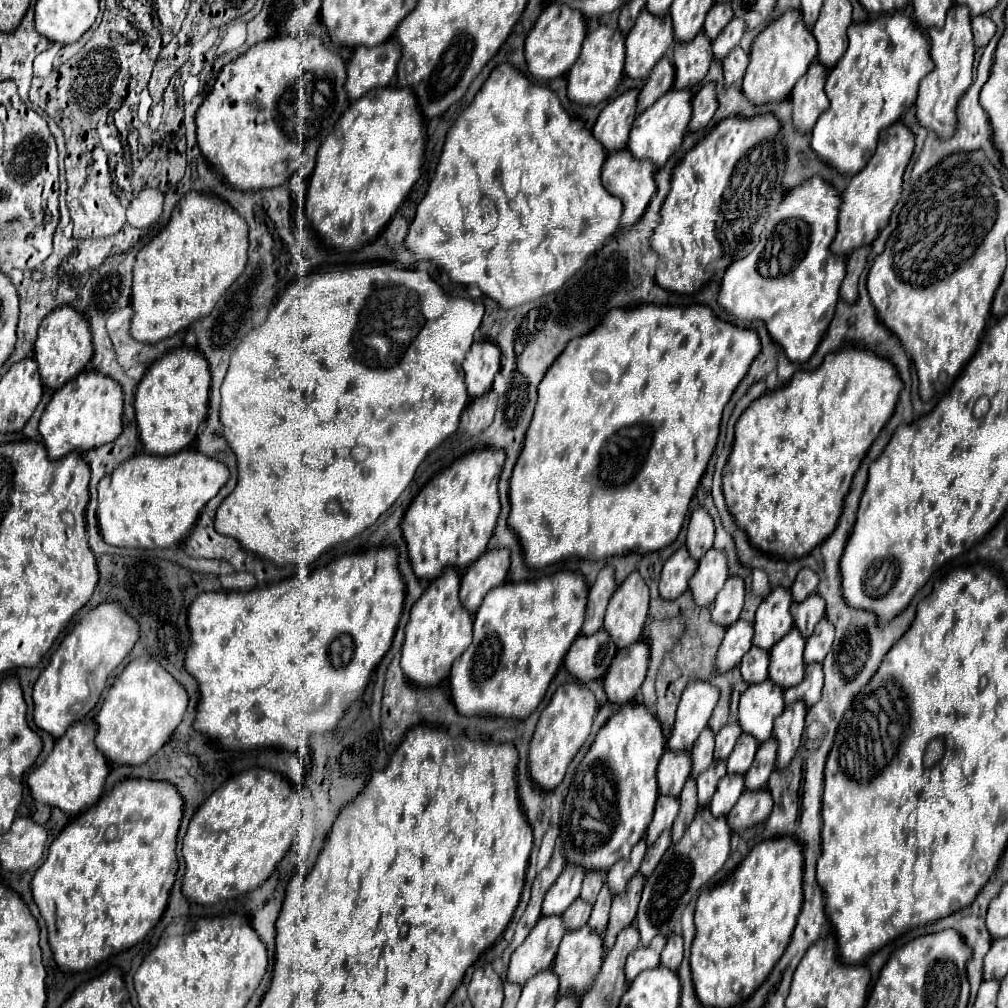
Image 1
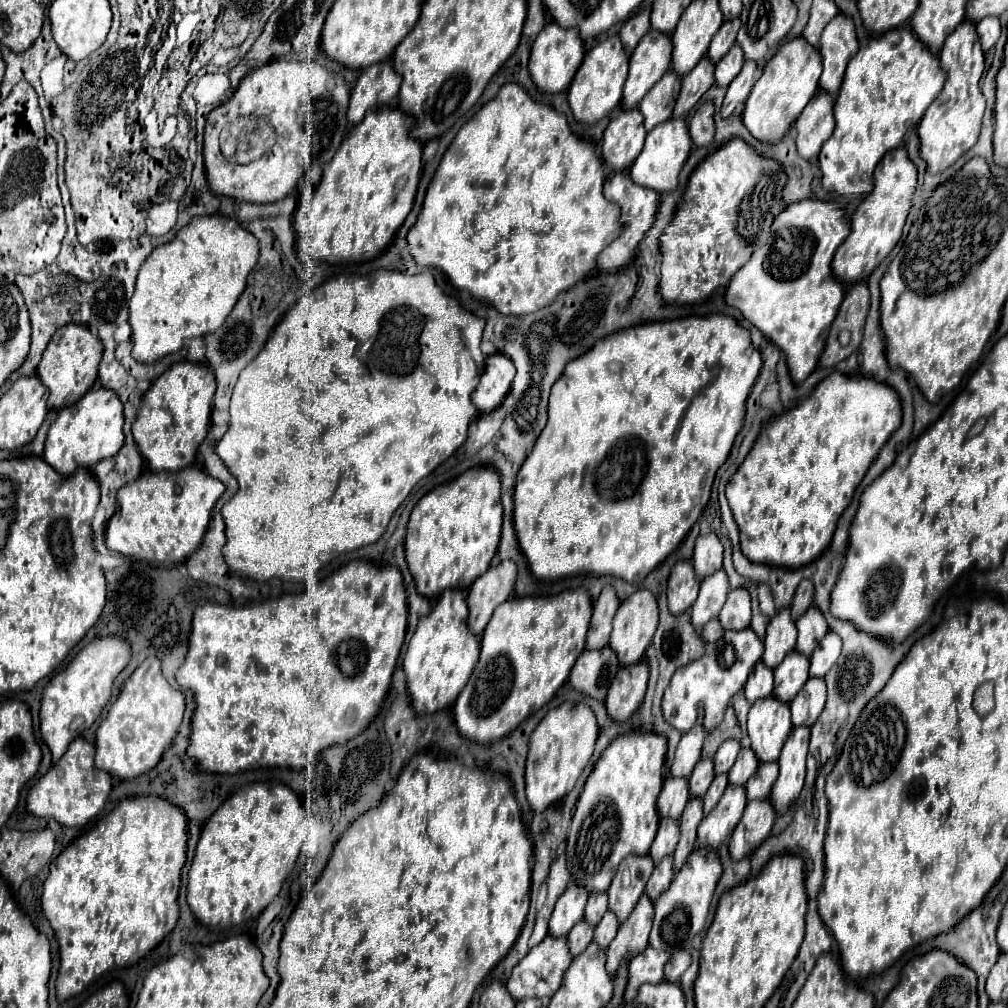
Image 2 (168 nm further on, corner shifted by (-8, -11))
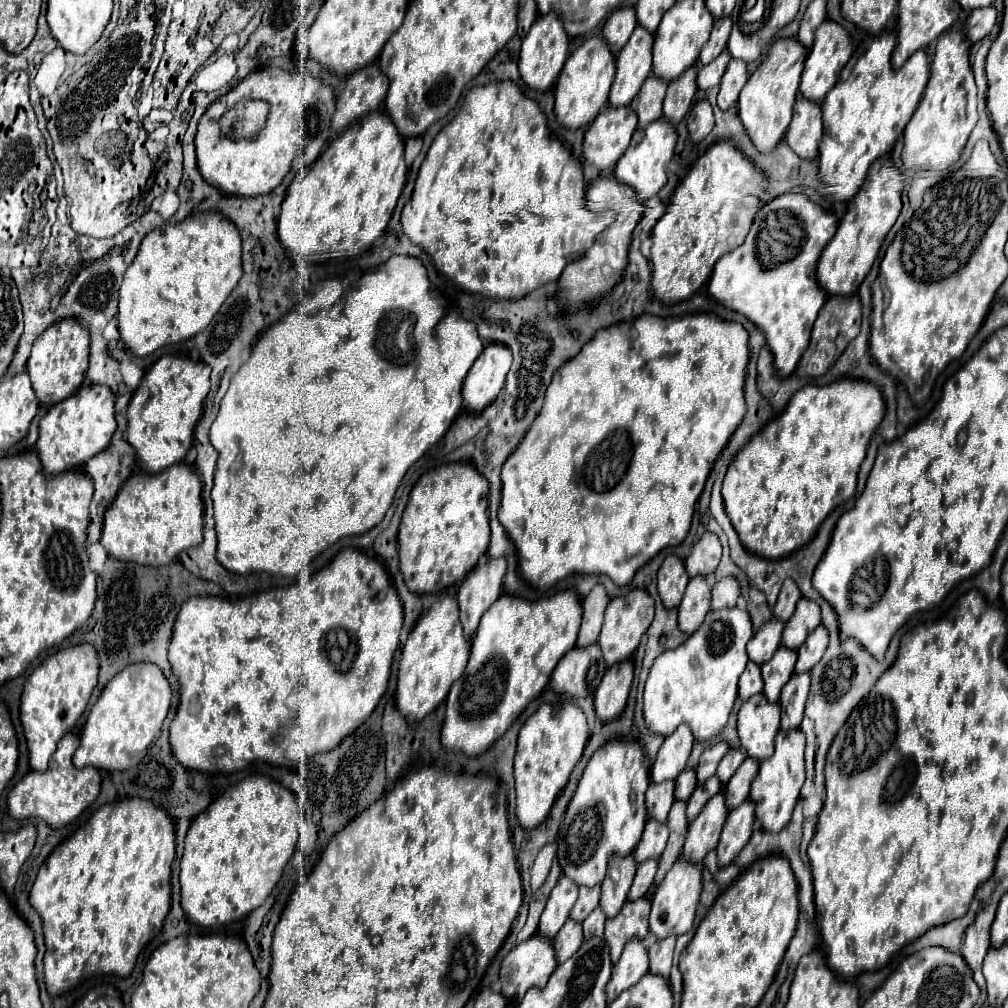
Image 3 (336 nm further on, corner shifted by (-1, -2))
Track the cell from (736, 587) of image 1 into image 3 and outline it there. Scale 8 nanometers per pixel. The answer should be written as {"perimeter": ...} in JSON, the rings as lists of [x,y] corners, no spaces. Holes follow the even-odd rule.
{"perimeter":[[[722,578],[714,584],[712,588],[712,596],[710,596],[710,602],[712,602],[712,610],[722,610],[722,608],[732,608],[736,606],[736,600],[740,596],[740,586],[738,586],[738,580],[736,578]]]}

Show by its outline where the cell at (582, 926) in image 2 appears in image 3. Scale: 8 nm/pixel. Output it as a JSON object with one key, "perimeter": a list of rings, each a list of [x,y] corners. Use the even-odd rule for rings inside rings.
{"perimeter":[[[566,920],[566,924],[560,928],[560,932],[554,938],[554,950],[556,950],[556,960],[566,962],[582,944],[582,924],[576,920]]]}

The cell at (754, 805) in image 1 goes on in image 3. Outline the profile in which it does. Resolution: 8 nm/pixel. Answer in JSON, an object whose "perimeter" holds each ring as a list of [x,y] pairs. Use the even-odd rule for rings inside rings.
{"perimeter":[[[744,800],[738,808],[730,810],[730,816],[726,818],[726,828],[722,830],[720,842],[716,846],[720,868],[726,868],[750,840],[754,830],[754,808],[756,806],[752,800]]]}

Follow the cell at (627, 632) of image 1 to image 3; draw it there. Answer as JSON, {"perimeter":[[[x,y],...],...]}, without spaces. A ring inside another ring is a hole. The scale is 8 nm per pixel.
{"perimeter":[[[636,588],[636,590],[628,592],[626,596],[618,596],[618,598],[610,600],[610,604],[606,608],[600,640],[598,640],[598,646],[602,648],[602,656],[606,656],[608,666],[632,658],[632,654],[636,652],[636,648],[642,640],[642,634],[648,630],[652,618],[654,618],[654,598],[642,588]]]}

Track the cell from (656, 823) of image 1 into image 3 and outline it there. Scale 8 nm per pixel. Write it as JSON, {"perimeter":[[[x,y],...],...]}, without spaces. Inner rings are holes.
{"perimeter":[[[648,820],[644,834],[638,842],[638,846],[634,848],[634,860],[638,860],[638,864],[654,858],[658,860],[666,848],[666,840],[668,840],[668,826],[666,822],[658,822],[658,820]]]}

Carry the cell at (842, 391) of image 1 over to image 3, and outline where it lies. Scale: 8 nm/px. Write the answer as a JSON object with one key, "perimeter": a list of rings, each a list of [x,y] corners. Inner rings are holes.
{"perimeter":[[[842,378],[826,386],[800,388],[790,398],[786,410],[750,438],[728,466],[722,484],[726,514],[748,552],[776,560],[806,546],[814,538],[822,520],[838,504],[854,496],[860,464],[866,458],[870,438],[882,422],[884,412],[886,404],[878,386],[866,380]]]}

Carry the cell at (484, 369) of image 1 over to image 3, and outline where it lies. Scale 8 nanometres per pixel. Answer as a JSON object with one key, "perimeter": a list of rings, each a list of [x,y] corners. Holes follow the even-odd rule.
{"perimeter":[[[488,344],[484,352],[478,356],[474,366],[470,368],[468,376],[464,378],[464,388],[462,388],[462,398],[464,398],[464,408],[468,412],[482,412],[486,406],[490,406],[500,390],[504,388],[506,374],[512,366],[512,352],[504,344]]]}

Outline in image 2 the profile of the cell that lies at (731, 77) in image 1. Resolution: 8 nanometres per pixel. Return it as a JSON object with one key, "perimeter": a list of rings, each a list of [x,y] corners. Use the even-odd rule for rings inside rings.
{"perimeter":[[[745,61],[741,73],[731,81],[731,85],[727,89],[727,95],[725,95],[725,101],[723,101],[723,107],[721,107],[725,117],[729,117],[741,103],[745,103],[755,81],[757,81],[757,63]]]}

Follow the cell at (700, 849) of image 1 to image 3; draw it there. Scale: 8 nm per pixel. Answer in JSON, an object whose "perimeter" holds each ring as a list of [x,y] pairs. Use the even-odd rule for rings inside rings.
{"perimeter":[[[678,860],[672,870],[666,874],[666,878],[662,880],[662,884],[658,886],[656,894],[652,896],[652,912],[650,912],[650,932],[662,940],[666,936],[678,936],[678,934],[686,934],[692,928],[694,922],[694,914],[698,908],[698,900],[700,900],[700,892],[702,892],[702,872],[696,864],[690,864],[686,860]]]}

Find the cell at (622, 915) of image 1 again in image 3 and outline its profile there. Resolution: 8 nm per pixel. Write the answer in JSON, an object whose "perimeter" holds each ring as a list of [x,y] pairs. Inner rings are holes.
{"perimeter":[[[640,898],[634,902],[626,902],[618,916],[606,920],[604,940],[610,948],[612,962],[616,964],[626,942],[638,938],[644,940],[648,936],[648,914],[650,914],[650,900]]]}

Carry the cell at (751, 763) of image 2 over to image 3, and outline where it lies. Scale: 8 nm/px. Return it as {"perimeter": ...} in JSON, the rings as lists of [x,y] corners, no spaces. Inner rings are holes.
{"perimeter":[[[730,748],[728,752],[726,752],[726,756],[722,758],[722,762],[720,762],[720,766],[718,766],[718,772],[716,772],[716,776],[722,780],[722,784],[726,784],[732,776],[734,776],[734,772],[738,770],[738,766],[742,764],[742,760],[746,758],[746,754],[744,754],[744,750],[736,750],[736,748]]]}

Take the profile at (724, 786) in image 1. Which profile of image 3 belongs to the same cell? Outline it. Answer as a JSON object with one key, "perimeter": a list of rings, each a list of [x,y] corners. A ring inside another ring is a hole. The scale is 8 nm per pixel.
{"perimeter":[[[718,792],[698,814],[698,818],[692,822],[686,842],[684,842],[684,850],[682,850],[682,858],[686,862],[692,864],[702,864],[704,856],[716,848],[720,832],[724,828],[728,816],[728,808],[724,802],[724,792]]]}

